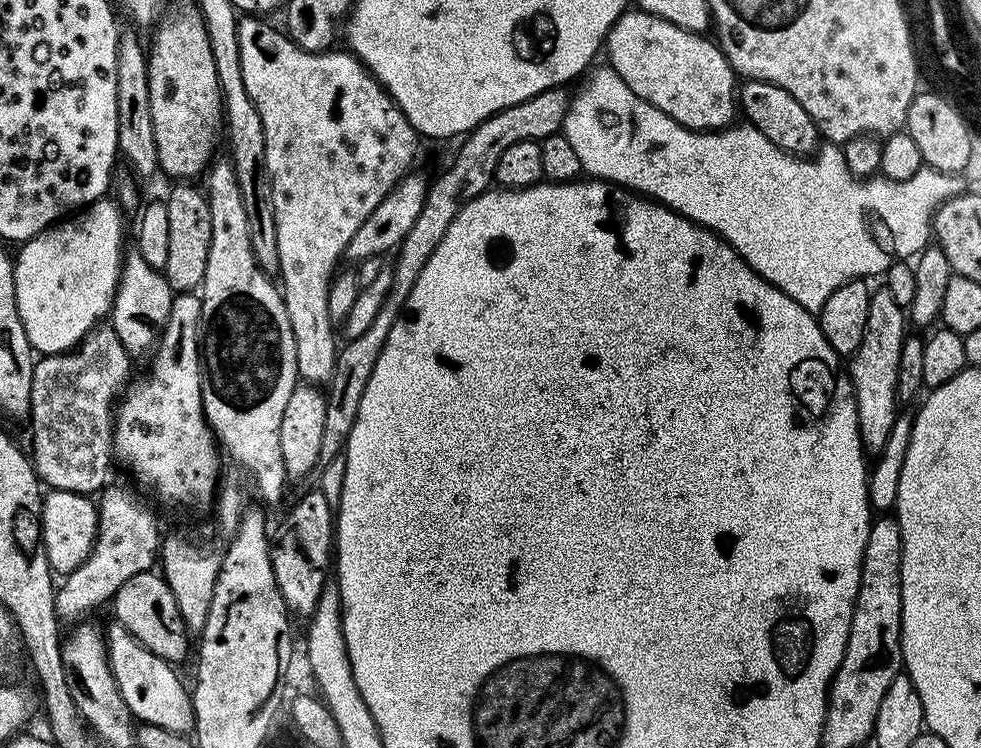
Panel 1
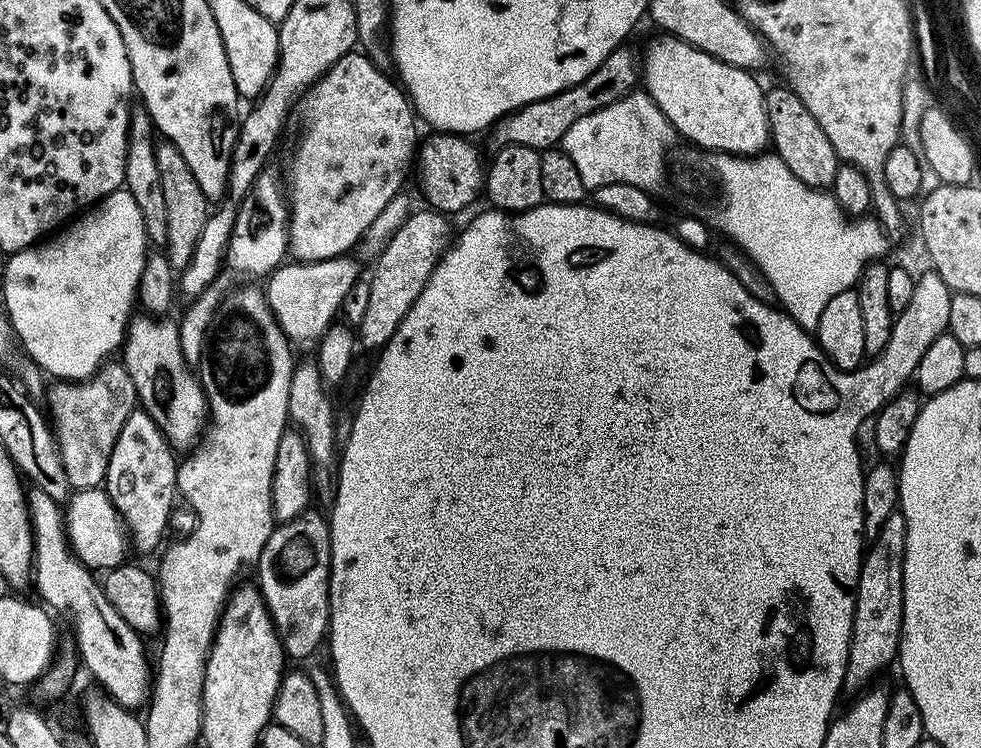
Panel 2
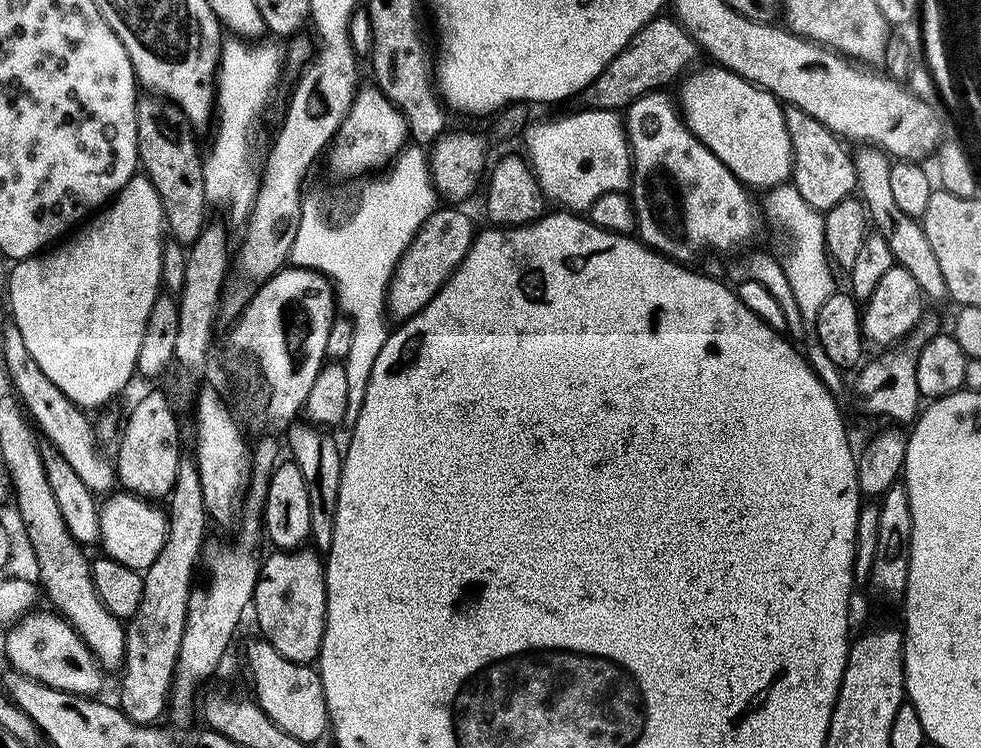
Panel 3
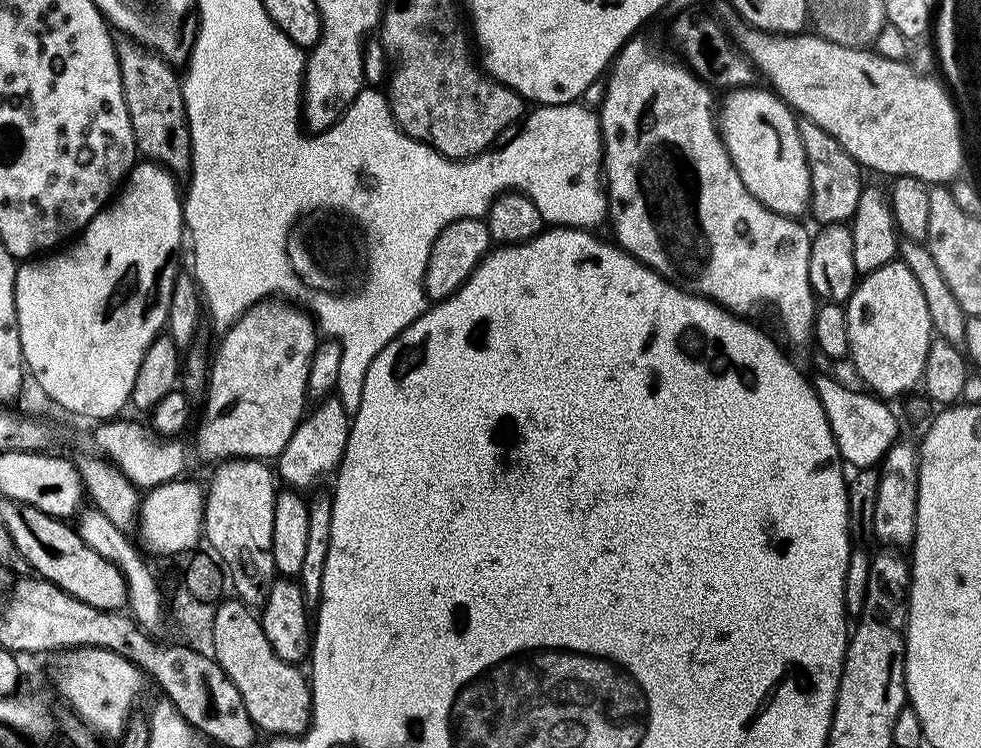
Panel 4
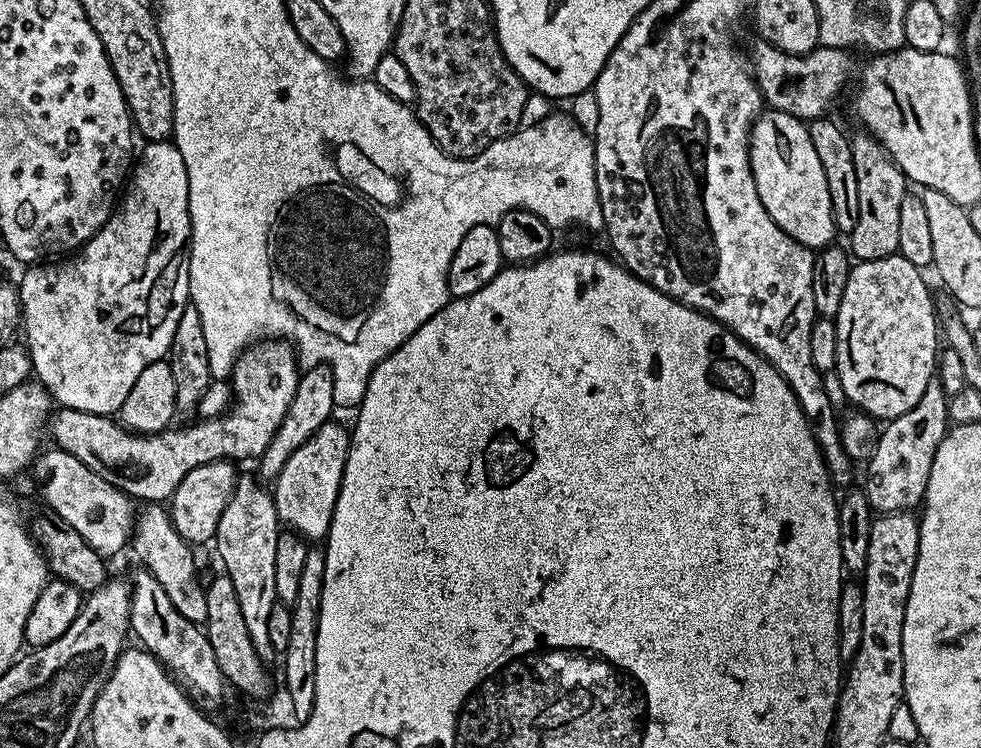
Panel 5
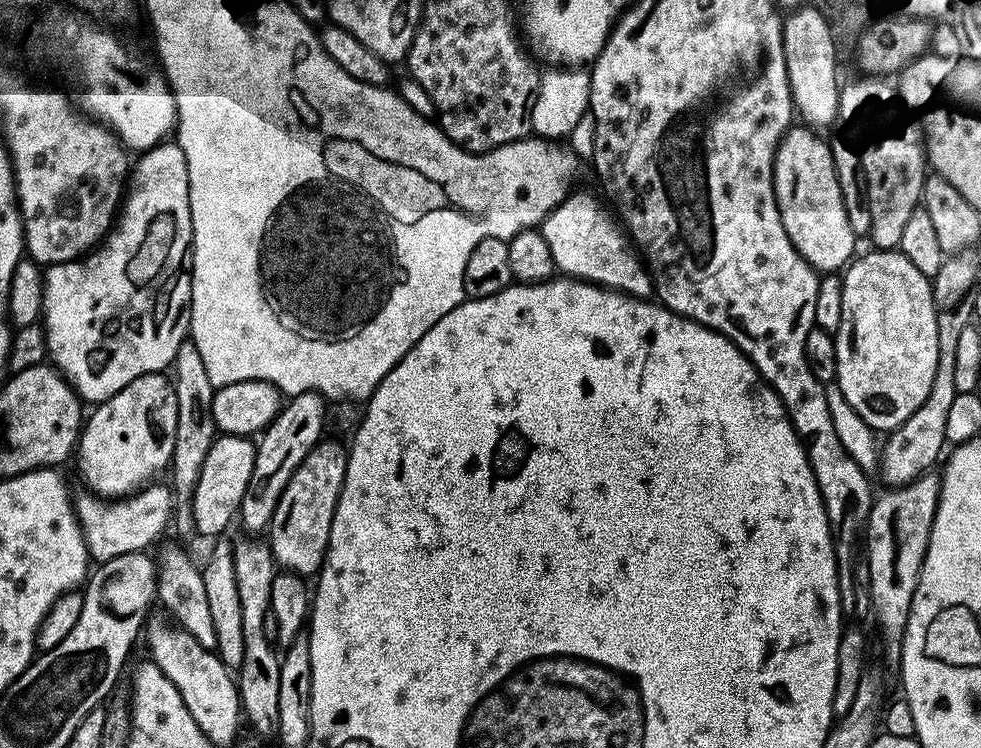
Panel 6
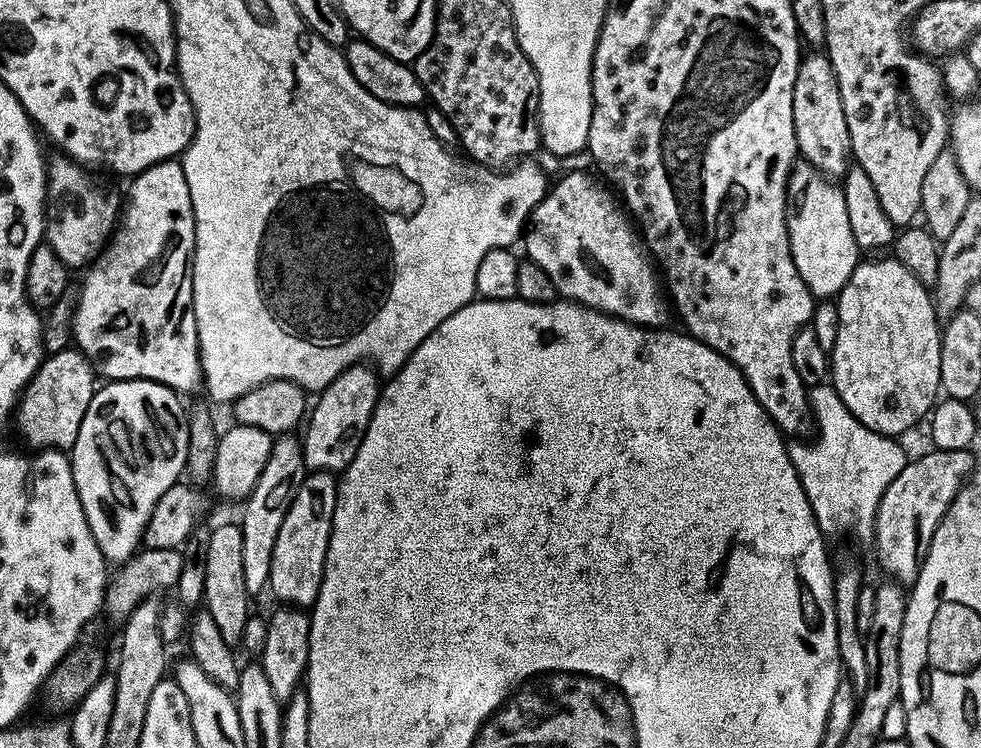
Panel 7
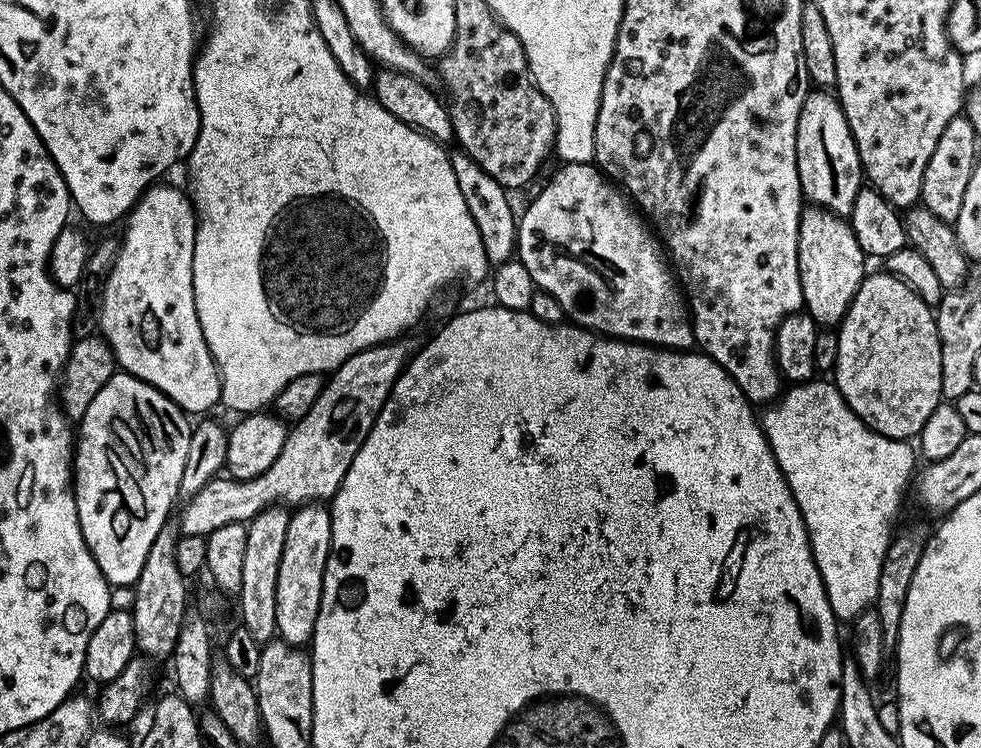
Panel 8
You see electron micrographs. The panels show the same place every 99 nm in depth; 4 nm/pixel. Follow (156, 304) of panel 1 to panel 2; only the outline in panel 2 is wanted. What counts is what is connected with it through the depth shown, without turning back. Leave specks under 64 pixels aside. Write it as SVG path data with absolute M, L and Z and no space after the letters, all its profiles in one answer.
M133 315L122 345L122 363L130 378L134 378L137 401L164 432L172 448L182 454L201 443L210 413L200 377L182 350L179 323L168 319L172 318Z

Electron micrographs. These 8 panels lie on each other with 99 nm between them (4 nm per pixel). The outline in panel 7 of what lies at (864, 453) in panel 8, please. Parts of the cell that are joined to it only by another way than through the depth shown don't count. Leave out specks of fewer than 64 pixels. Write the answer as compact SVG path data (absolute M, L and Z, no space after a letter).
M825 382L815 385L810 392L810 403L812 405L812 419L814 421L814 436L816 432L816 441L813 444L804 444L808 442L792 442L788 444L788 453L792 459L792 465L794 470L798 474L798 478L802 482L802 490L806 494L806 498L810 502L810 506L814 510L814 518L816 519L816 525L819 526L821 532L825 537L832 538L832 536L844 536L847 532L853 532L856 536L861 536L862 539L871 541L874 536L874 529L876 526L876 511L880 505L880 499L882 494L886 490L886 486L890 486L890 482L894 482L894 478L898 478L898 474L902 474L904 465L906 463L906 455L904 456L904 448L899 443L899 439L891 436L883 436L880 432L870 430L863 424L855 414L848 409L846 402L842 402L842 398L836 393L835 388L831 383Z

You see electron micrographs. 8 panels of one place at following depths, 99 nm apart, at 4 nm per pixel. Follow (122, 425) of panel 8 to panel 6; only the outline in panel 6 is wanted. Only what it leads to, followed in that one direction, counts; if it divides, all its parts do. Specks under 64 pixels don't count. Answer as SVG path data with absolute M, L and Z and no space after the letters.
M151 372L142 378L134 378L118 394L95 405L92 417L85 419L78 441L74 461L80 467L80 476L87 487L101 498L127 498L140 491L149 482L155 481L160 471L172 463L174 434L178 434L178 402L172 389L171 379L159 372Z

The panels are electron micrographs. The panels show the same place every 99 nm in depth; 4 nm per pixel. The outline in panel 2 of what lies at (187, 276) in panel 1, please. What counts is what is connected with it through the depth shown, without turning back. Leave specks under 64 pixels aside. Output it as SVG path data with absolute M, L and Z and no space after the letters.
M157 143L158 174L162 178L162 195L166 198L166 232L168 246L166 255L170 266L177 270L184 269L194 258L194 248L198 246L198 238L202 238L202 230L206 227L210 211L210 201L202 189L198 187L190 166L186 166L186 158L178 154L173 144Z

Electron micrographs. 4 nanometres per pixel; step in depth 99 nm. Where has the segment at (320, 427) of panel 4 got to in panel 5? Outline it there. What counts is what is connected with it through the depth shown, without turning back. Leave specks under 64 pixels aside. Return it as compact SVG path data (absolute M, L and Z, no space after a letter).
M326 423L310 434L310 438L306 438L306 442L302 442L302 446L298 446L290 458L286 458L286 466L282 466L274 481L276 517L281 525L309 542L320 542L327 537L342 486L352 438L347 427L336 423Z

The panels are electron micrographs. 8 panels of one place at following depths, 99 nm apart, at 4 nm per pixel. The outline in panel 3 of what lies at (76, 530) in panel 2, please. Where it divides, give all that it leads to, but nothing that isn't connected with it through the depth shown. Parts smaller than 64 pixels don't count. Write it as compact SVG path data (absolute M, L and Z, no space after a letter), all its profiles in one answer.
M116 490L100 504L99 547L104 547L103 555L130 566L135 572L143 573L158 558L158 550L166 542L168 517L163 507L155 508L155 503L129 491Z

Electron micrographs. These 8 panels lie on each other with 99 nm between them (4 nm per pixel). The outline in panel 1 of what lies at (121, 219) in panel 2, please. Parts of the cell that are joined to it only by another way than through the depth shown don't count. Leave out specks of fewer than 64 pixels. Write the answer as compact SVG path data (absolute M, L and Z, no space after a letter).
M101 198L87 208L33 236L19 245L20 253L14 256L14 294L19 296L18 314L30 338L33 349L40 354L67 352L83 340L87 332L109 315L116 283L120 281L120 265L125 255L124 232L120 229L121 209L111 199Z

